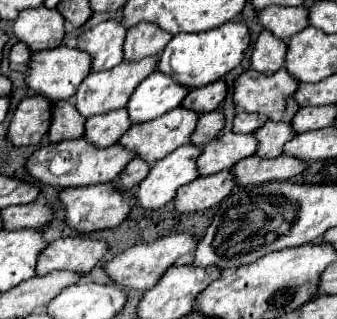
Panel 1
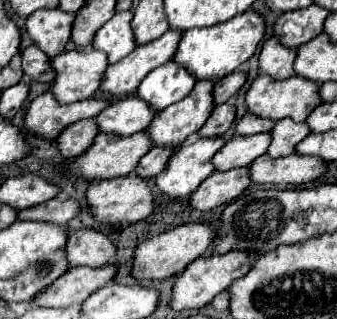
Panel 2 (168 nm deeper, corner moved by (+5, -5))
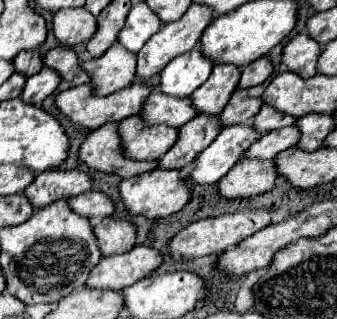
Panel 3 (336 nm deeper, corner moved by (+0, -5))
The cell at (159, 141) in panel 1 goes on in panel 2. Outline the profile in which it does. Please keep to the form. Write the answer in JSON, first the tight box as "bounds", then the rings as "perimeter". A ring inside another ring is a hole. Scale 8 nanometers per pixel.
{"bounds":[147,80,215,146],"perimeter":[[[215,80],[197,82],[187,98],[155,116],[147,128],[147,134],[153,138],[155,146],[181,146],[205,124],[215,108],[213,86]]]}

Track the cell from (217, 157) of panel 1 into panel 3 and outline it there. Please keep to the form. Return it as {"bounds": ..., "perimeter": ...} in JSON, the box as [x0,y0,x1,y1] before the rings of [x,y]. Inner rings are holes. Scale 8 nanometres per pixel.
{"bounds":[242,126,300,160],"perimeter":[[[286,126],[282,130],[266,132],[256,144],[252,144],[242,158],[258,158],[258,160],[274,160],[274,156],[282,150],[292,148],[300,138],[300,132],[296,126]]]}

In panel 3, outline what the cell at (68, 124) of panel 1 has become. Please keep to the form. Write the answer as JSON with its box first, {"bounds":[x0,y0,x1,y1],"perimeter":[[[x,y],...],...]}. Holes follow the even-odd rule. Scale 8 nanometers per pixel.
{"bounds":[78,122,158,178],"perimeter":[[[108,122],[84,138],[84,142],[80,144],[80,150],[78,150],[78,158],[80,158],[80,162],[84,162],[92,170],[112,172],[122,178],[132,178],[136,174],[154,170],[158,164],[156,160],[154,162],[126,160],[118,152],[120,152],[118,124]]]}

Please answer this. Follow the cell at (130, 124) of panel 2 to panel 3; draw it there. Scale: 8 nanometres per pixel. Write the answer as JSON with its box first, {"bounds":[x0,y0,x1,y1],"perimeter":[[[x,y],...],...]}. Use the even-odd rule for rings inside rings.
{"bounds":[140,90,196,128],"perimeter":[[[154,90],[142,104],[140,110],[140,120],[144,126],[154,126],[154,124],[166,124],[172,128],[180,128],[188,120],[196,116],[196,110],[188,102],[190,98],[172,98],[164,96],[160,90]]]}

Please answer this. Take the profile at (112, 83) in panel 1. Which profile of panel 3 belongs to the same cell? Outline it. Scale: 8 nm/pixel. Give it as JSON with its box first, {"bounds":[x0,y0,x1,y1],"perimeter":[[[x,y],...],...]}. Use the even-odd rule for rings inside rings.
{"bounds":[136,4,212,78],"perimeter":[[[192,4],[186,14],[170,24],[164,24],[146,44],[144,48],[136,54],[138,62],[136,62],[136,76],[138,78],[152,78],[156,76],[172,58],[192,50],[194,46],[198,46],[198,38],[204,32],[204,28],[208,26],[208,22],[212,20],[212,10],[208,10],[208,6],[200,6],[200,4]]]}

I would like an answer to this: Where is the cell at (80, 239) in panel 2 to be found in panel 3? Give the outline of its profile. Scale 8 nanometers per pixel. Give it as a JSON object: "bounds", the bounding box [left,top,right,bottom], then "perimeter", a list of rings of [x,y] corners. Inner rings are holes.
{"bounds":[94,218,136,256],"perimeter":[[[104,218],[98,226],[94,226],[94,234],[102,256],[130,252],[136,242],[136,228],[126,220]]]}

